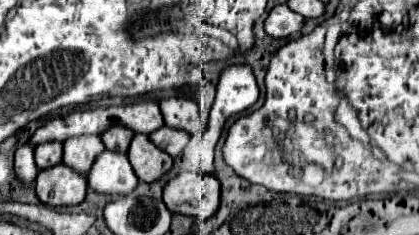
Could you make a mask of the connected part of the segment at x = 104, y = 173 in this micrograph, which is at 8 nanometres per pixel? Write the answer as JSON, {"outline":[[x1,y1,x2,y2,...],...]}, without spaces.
{"outline":[[105,149,87,173,87,183,97,193,127,195,137,187,139,179,125,153]]}

